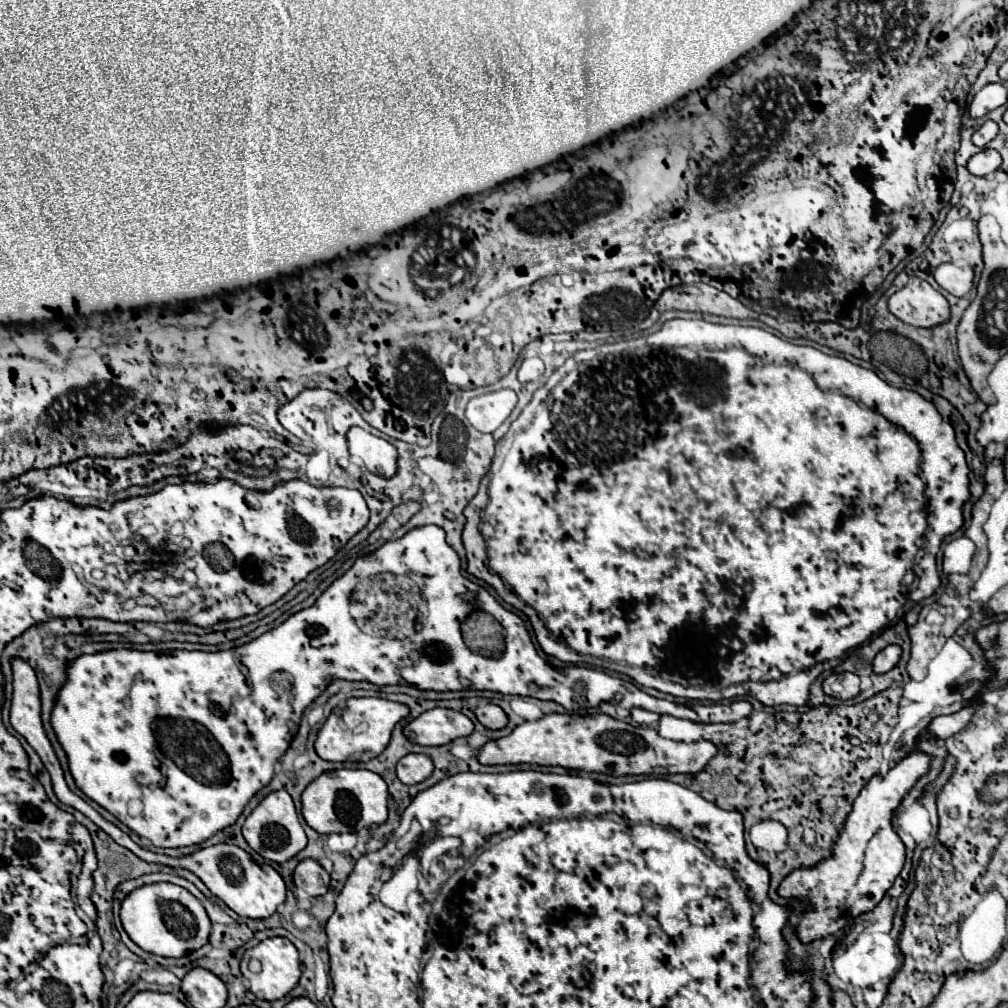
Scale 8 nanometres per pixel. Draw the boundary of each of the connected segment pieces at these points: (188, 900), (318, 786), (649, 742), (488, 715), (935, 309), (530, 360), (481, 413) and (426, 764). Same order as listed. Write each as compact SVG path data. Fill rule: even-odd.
M151 883L135 889L121 903L119 917L133 943L137 943L143 951L163 957L183 957L203 947L211 931L205 907L187 889L173 883Z
M337 769L321 773L309 783L301 795L303 819L317 833L353 833L371 825L379 825L387 819L389 791L385 781L367 769Z
M549 713L537 721L517 725L507 737L487 741L477 761L483 765L559 765L577 771L597 771L607 775L667 775L667 773L699 773L717 753L711 741L679 743L665 739L651 727L639 727L617 721L609 715L559 715Z
M487 703L475 709L475 717L479 719L481 725L485 725L487 729L503 729L507 725L507 715L501 707Z
M913 277L889 297L889 311L915 327L935 327L949 319L947 299L921 277Z
M525 357L521 361L517 377L519 377L519 381L535 381L543 375L543 371L545 371L545 365L539 357Z
M499 389L469 399L465 415L469 423L481 433L493 433L509 417L515 403L517 395L513 389Z
M409 753L397 763L397 777L405 785L415 785L427 779L433 771L433 763L429 757L419 753Z

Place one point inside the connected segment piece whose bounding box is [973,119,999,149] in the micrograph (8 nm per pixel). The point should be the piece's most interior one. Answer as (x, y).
(988, 130)

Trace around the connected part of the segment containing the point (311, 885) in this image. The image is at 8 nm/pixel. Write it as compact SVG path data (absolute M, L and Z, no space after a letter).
M303 859L293 871L293 883L307 895L325 895L329 889L329 873L315 859Z

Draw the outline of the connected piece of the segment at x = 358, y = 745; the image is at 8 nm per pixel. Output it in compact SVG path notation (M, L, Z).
M351 697L345 701L345 709L333 711L319 729L315 751L325 761L369 761L387 747L393 727L407 715L409 709L403 703L381 697Z

